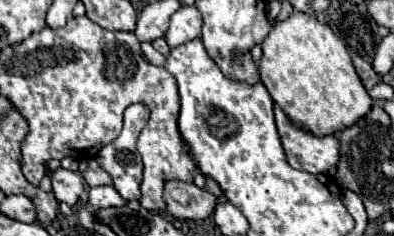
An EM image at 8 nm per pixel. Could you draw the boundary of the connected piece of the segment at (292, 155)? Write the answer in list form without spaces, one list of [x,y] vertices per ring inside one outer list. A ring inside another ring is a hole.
[[[274,105],[274,115],[282,147],[286,151],[286,161],[294,169],[334,177],[340,151],[338,139],[334,135],[314,137],[312,133],[294,127],[278,105]]]

